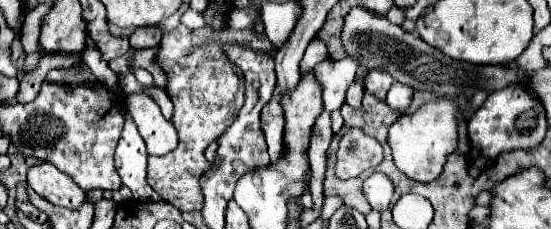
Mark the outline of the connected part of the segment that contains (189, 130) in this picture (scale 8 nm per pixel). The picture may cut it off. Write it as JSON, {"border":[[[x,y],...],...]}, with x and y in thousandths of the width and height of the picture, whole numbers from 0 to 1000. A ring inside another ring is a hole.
{"border":[[[325,105],[314,140],[303,140],[289,192],[289,288],[303,314],[303,410],[318,463],[314,550],[325,585],[325,629],[314,664],[299,681],[270,681],[267,716],[267,795],[270,812],[307,891],[325,908],[328,926],[350,926],[365,900],[365,830],[361,777],[368,742],[376,742],[376,699],[368,681],[372,646],[383,620],[394,620],[397,585],[419,550],[434,463],[441,454],[441,358],[426,323],[426,297],[390,201],[376,192],[376,175],[408,157],[383,148],[376,122],[343,131]]]}

